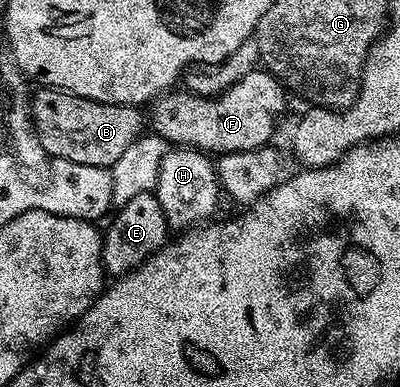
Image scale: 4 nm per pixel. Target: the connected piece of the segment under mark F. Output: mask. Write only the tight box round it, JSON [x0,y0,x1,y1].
[152,70,286,153]

